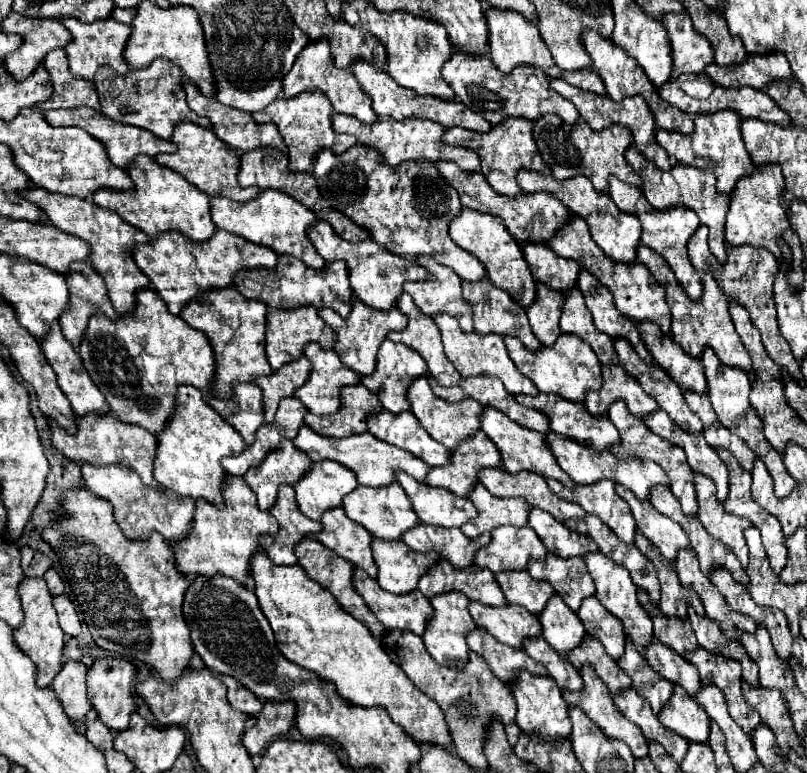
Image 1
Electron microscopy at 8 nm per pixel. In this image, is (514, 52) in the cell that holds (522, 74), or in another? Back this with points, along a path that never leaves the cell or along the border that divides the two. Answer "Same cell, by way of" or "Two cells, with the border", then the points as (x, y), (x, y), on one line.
Two cells, with the border (487, 49), (490, 53), (491, 61), (503, 73), (510, 73), (514, 66), (527, 64), (542, 69), (550, 80)

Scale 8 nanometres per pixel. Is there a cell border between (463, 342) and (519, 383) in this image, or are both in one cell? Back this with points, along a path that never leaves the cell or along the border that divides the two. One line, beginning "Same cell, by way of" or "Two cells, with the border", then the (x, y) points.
Same cell, by way of (491, 365)

